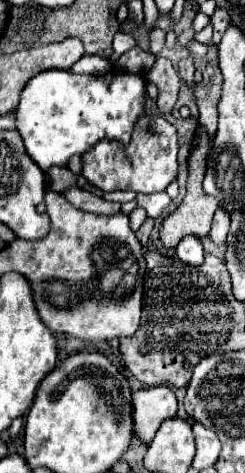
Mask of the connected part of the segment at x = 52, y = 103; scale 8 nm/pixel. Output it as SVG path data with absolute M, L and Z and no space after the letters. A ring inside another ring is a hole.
M47 70L31 78L21 94L21 102L17 106L17 132L23 136L27 154L39 164L41 170L49 170L51 166L67 166L69 158L75 154L85 154L91 146L101 140L117 140L121 144L131 142L131 134L135 122L145 112L145 86L147 80L143 74L119 72L111 70L103 76L93 74L73 74L71 70Z

